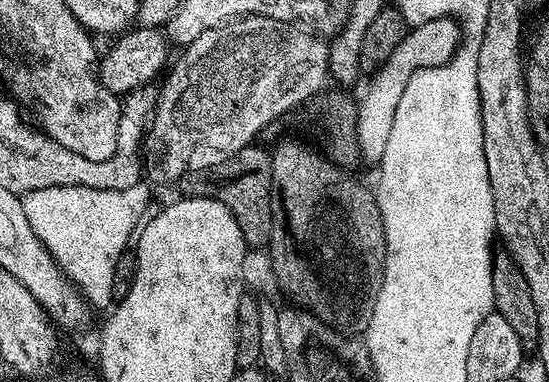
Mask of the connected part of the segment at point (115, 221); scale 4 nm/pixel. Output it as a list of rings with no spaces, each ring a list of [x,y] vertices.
[[[142,182],[129,189],[45,187],[22,196],[25,217],[29,217],[29,225],[33,225],[33,233],[37,233],[45,249],[49,249],[49,253],[55,258],[59,268],[78,287],[79,292],[83,294],[83,298],[92,308],[112,306],[113,273],[117,269],[117,261],[128,250],[127,242],[130,239],[132,242],[141,220],[148,214],[147,202],[150,201],[151,195],[145,187]]]

